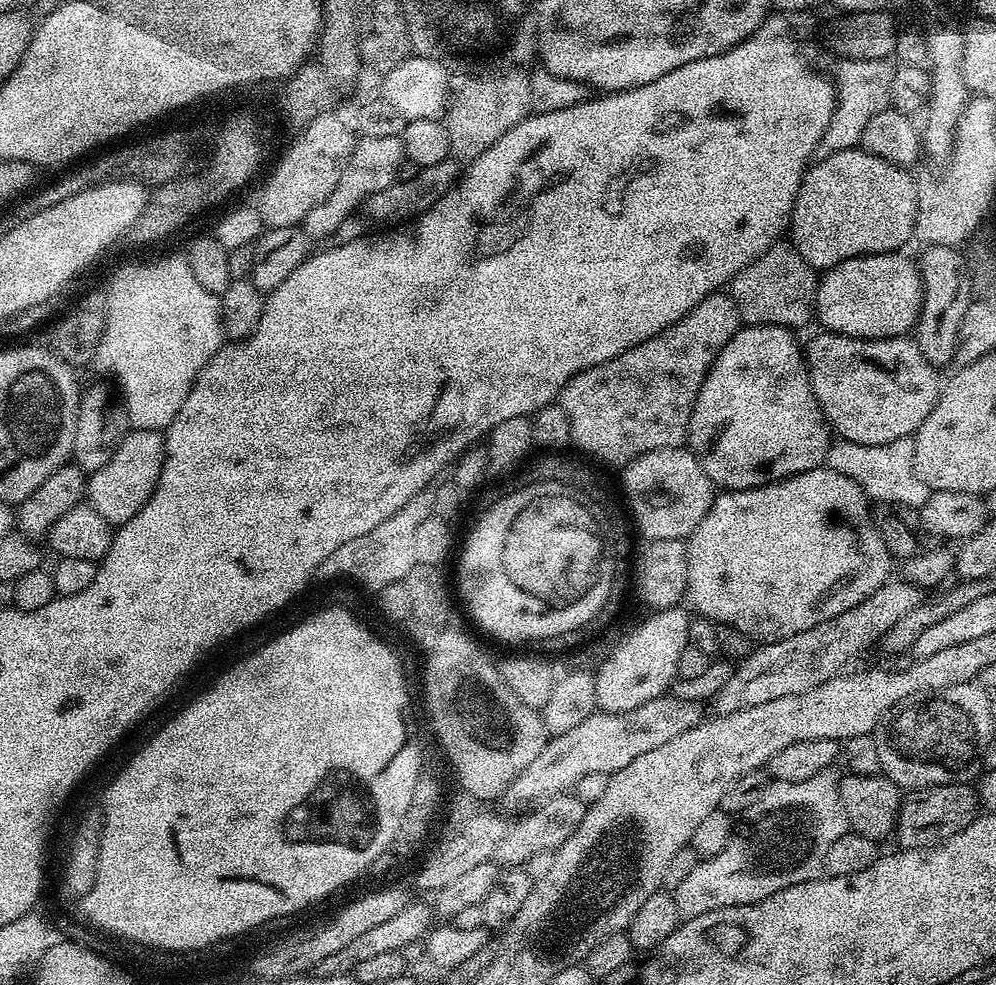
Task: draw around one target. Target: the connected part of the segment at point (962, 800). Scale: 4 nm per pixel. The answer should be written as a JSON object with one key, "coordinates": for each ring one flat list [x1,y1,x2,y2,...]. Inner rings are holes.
{"coordinates":[[971,783,966,784,931,784,928,788,917,789,920,796,912,791,900,802,900,813,896,819,894,840,901,849,924,848,935,843,941,844,946,837,958,834,978,815,976,789]]}

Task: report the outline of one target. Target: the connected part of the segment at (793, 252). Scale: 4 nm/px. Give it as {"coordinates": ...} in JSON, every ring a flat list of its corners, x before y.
{"coordinates":[[777,242,732,279,730,295,745,325,769,324,775,328,797,330,803,324,813,323,817,283,817,269,808,265,795,246,790,242]]}

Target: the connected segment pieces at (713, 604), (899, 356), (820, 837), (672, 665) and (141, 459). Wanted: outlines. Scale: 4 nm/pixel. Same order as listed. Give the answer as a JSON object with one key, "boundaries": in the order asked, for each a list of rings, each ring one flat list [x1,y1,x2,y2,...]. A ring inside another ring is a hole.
{"boundaries":[[[821,466,803,472,797,476,789,476,786,480,777,480,770,484,763,484,757,488,747,488,746,490,724,490,712,501,710,510,702,522,692,531,692,535,687,537,688,546,688,590,687,599,692,599,692,604,697,609,699,615,708,617,716,624,729,624,742,634,751,636,756,642,771,642,773,640,785,640,794,634,802,634,802,630,810,630,838,614,842,610,850,610,850,606,858,606,874,590,878,590,889,579,888,563,890,557,878,530,872,521,870,511,870,500,865,495,863,489,855,484,848,477,836,473,834,469]],[[827,330,819,334,821,336,814,337,806,344,808,377,831,431,839,439,874,446,906,439,920,429,922,422,926,422,926,414,934,410,942,380,936,377,934,365,922,358,922,350,918,350,915,339,902,335,881,340,859,340,857,336,840,336]],[[831,771,806,778,806,782,772,782,768,789,750,806,750,810,740,813,735,821,730,846,722,854,714,854,701,859,690,870,688,877,674,890,678,910,684,920,693,920,710,910,722,910,726,906,756,904,760,900,778,894,778,890,817,879,824,872,826,850,842,834,850,831,846,810,840,801,840,786]],[[683,607,662,608,653,611,604,661,600,669,595,669,596,678,596,707,602,712,625,712,634,710,634,706,642,706,654,698,665,695,673,687,677,679,678,654,689,648,688,622,689,613,683,612]],[[141,428,129,431,128,436,120,443,114,458,102,466,102,470,91,473,86,480,86,500,106,522,119,526,130,522,146,506,154,494,164,469,165,437,154,430]]]}

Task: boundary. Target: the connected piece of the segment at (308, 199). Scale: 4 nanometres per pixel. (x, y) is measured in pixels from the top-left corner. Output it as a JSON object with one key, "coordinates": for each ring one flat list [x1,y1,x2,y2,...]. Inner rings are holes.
{"coordinates":[[312,120,296,137,297,140,281,154,280,161,273,166,272,173,260,188,258,207,265,229,303,225,306,214,334,194,334,186,338,186,338,178,342,178,346,162,350,162,350,154,354,154,353,138,337,120]]}

